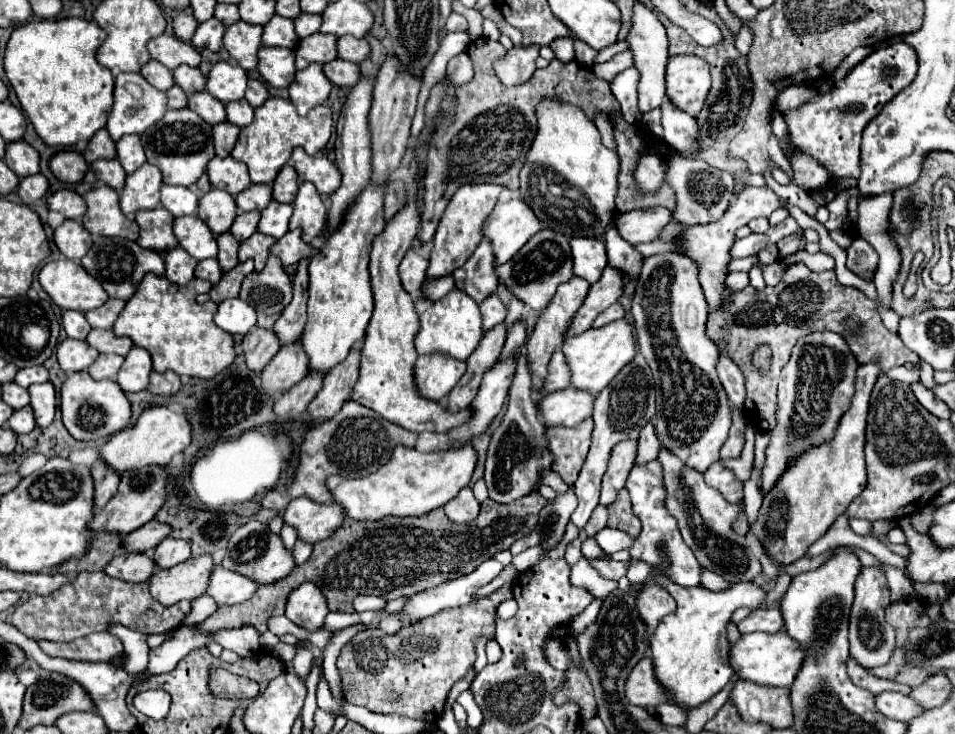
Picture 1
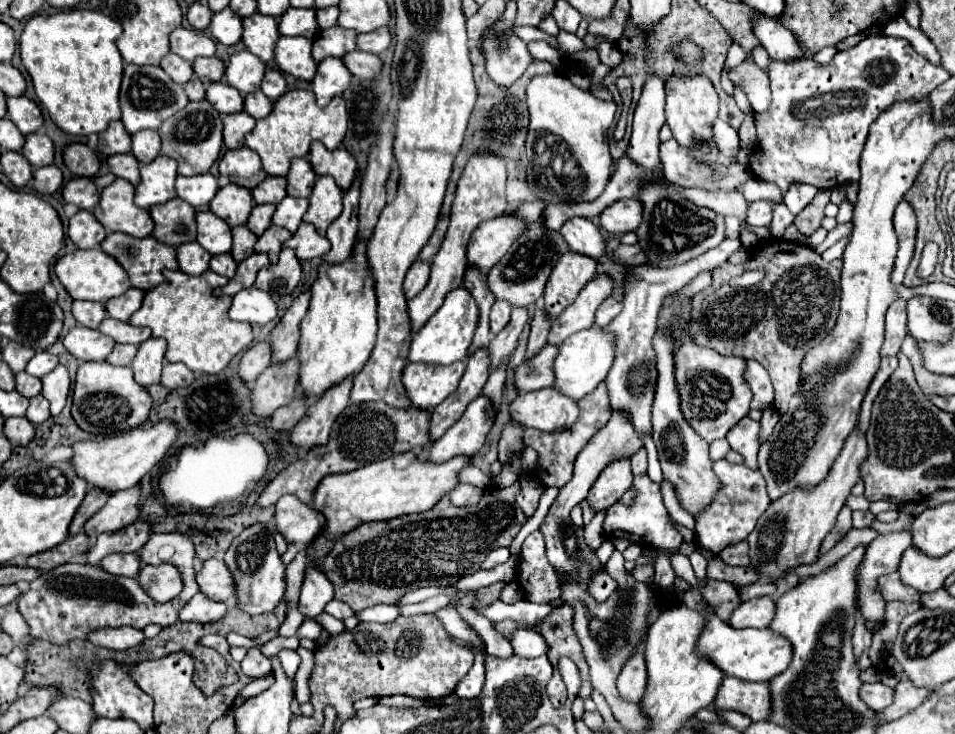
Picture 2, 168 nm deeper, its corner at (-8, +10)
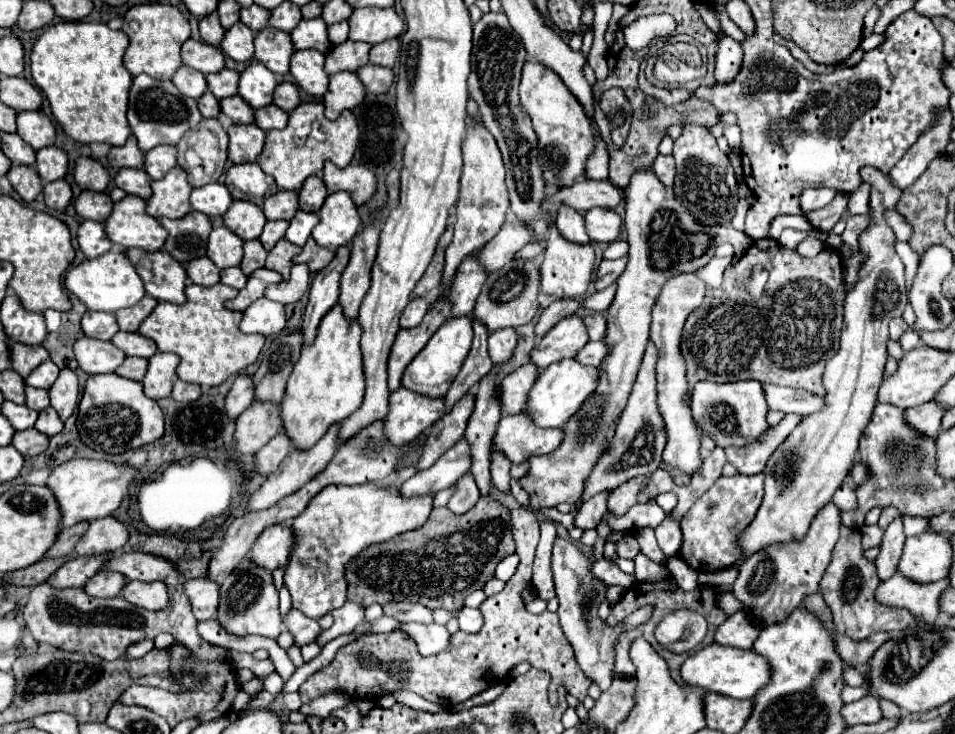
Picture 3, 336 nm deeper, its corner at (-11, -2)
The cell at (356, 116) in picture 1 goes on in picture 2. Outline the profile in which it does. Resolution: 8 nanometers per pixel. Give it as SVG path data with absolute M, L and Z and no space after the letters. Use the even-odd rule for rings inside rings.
M357 176L351 184L349 190L345 190L343 194L343 212L339 216L339 220L335 220L329 228L327 228L327 238L331 242L331 250L327 256L323 256L325 262L343 262L347 260L347 254L351 254L351 248L355 244L357 238L357 226L359 226L359 190L361 188L361 178Z

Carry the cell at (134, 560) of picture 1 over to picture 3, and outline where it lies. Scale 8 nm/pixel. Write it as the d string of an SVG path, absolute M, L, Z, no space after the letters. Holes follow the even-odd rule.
M98 572L84 584L84 592L90 598L114 598L124 588L124 576L118 572Z

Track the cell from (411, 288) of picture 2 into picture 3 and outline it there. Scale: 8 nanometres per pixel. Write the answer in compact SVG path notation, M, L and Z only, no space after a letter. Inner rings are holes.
M422 298L410 300L408 306L404 308L402 316L400 316L400 328L414 328L414 326L418 326L426 312L428 312L428 300L422 300Z

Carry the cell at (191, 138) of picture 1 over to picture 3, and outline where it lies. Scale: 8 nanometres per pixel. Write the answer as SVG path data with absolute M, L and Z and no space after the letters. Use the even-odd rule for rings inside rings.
M218 118L202 120L198 128L186 132L186 136L176 144L178 166L188 172L188 180L194 188L216 182L226 164L228 134L218 122Z

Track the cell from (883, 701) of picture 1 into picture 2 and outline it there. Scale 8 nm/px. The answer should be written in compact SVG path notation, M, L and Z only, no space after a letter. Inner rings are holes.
M875 682L875 684L863 684L861 696L863 696L863 700L865 700L871 708L875 708L875 710L879 712L879 710L883 710L883 708L887 708L887 706L893 704L895 692L893 692L893 688L885 686L885 684L881 684L881 682Z

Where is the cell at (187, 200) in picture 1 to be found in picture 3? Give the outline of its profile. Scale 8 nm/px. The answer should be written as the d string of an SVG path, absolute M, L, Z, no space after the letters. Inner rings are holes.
M212 182L202 188L194 188L190 196L190 204L194 210L204 212L208 216L220 216L226 212L226 208L230 208L232 196L224 184Z

